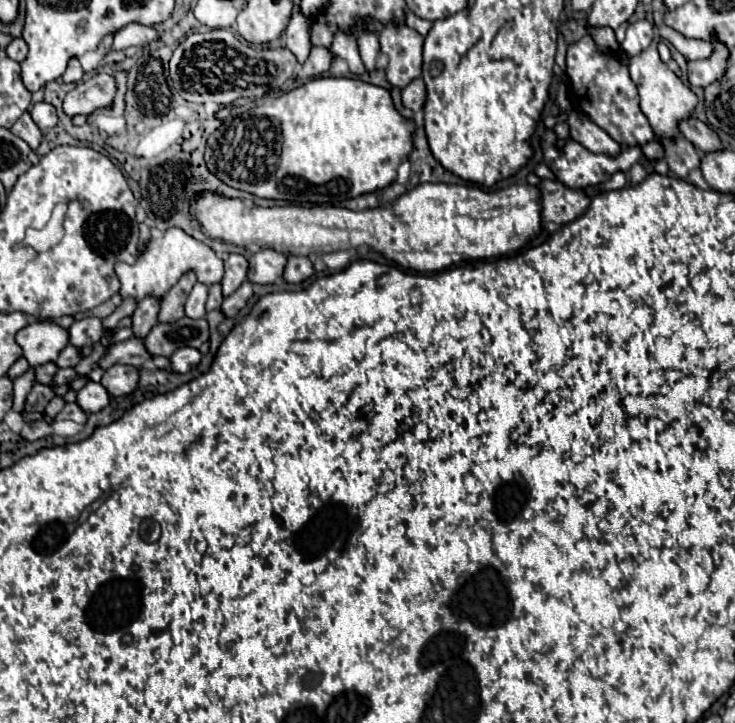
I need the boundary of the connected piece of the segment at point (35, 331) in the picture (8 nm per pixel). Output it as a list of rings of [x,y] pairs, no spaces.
[[[32,321],[22,331],[18,331],[16,343],[22,347],[30,367],[38,367],[56,361],[60,349],[68,345],[68,331],[48,321]]]

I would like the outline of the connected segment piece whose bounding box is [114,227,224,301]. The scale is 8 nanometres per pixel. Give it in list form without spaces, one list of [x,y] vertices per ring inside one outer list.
[[[176,227],[166,229],[162,237],[150,237],[144,249],[138,251],[138,259],[134,265],[116,263],[114,269],[122,283],[120,287],[122,299],[134,299],[134,301],[142,301],[144,297],[162,299],[162,295],[188,271],[194,271],[198,281],[204,285],[220,283],[224,275],[222,259],[208,245],[196,241],[194,237],[186,235],[182,229],[176,229]]]

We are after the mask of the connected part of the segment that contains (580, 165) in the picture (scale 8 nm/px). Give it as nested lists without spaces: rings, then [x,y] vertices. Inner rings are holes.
[[[546,131],[542,137],[542,153],[544,153],[544,163],[550,167],[550,171],[556,175],[556,179],[570,187],[570,189],[586,189],[590,185],[598,185],[598,183],[606,183],[614,173],[622,171],[628,173],[630,167],[642,159],[642,147],[640,145],[632,145],[622,149],[618,155],[596,155],[592,151],[588,151],[586,147],[582,147],[578,141],[568,139],[562,147],[558,147],[558,137],[554,131]]]

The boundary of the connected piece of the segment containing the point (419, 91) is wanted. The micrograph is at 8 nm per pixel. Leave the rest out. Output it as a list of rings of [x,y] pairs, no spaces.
[[[420,77],[414,79],[406,89],[402,89],[402,103],[404,103],[404,107],[412,109],[414,113],[422,111],[424,97],[426,97],[426,87],[424,87],[424,81]]]

